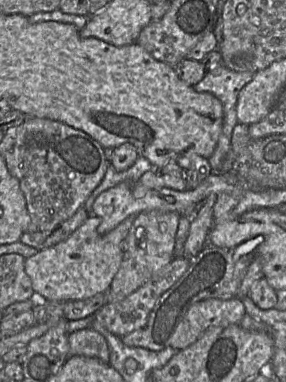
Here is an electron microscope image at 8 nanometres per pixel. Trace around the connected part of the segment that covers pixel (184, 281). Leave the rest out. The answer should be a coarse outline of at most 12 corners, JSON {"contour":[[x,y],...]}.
{"contour":[[207,244],[160,296],[146,324],[122,336],[170,345],[191,305],[237,296],[255,256]]}

